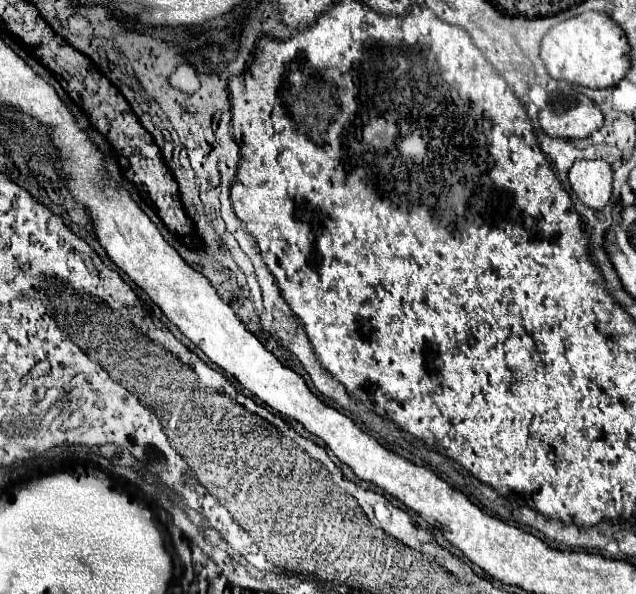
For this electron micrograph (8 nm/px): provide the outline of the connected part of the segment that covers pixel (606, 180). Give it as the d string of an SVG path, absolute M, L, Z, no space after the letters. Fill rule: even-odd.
M579 160L569 170L569 182L581 202L601 210L613 192L613 168L605 160Z

